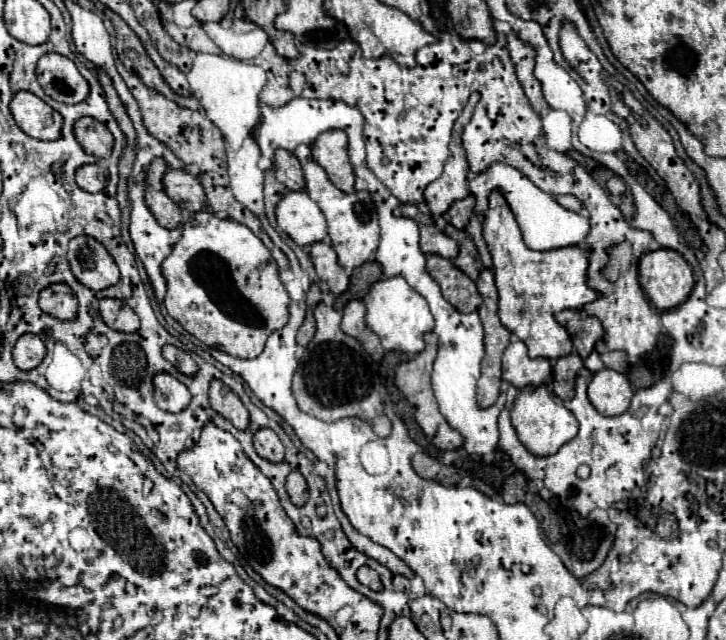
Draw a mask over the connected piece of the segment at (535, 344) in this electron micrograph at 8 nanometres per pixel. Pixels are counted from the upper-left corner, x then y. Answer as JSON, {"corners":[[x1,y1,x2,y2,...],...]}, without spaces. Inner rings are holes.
{"corners":[[494,189,490,195,490,209,486,211,486,219,484,219,484,239,494,259,494,279,496,279,496,287,500,295,498,315,500,315,502,325,508,327,520,341,528,345,528,355,534,359,536,357,558,359,558,357,568,355,572,351,572,339,570,339,570,333,554,319,554,313,560,313,568,307,582,307,600,297,596,289,586,285,590,249,586,245,570,245,570,247,560,247,560,249,550,249,550,251,528,249,526,243,522,241,522,233,514,219,514,213,510,211,504,195,498,189]]}

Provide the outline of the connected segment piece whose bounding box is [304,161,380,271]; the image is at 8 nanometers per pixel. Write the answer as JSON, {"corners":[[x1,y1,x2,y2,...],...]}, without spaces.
{"corners":[[308,161,304,165,304,177,306,177,306,189,312,201,322,209,326,215,328,223,328,235,332,241,332,247,338,253,338,261,344,269,352,271,354,267,360,267,366,263,374,251,378,249,380,241,380,227,378,227,378,213,372,203,372,197,368,191,354,191,354,193,344,193,334,187,334,183,328,179,326,171,316,163]]}

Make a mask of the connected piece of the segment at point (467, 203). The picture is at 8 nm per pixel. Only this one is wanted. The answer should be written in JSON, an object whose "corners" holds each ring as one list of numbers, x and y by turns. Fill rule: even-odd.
{"corners":[[468,195,466,199,454,201,448,209,448,213,444,213,444,219,448,223,452,223,456,229,464,229,468,225,468,219,474,211,474,195]]}

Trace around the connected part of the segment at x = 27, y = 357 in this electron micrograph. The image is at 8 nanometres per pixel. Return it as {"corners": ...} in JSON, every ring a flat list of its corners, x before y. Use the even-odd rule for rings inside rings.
{"corners":[[26,333,14,345,14,363,24,371,38,367,44,355,46,355,46,345,38,335]]}

